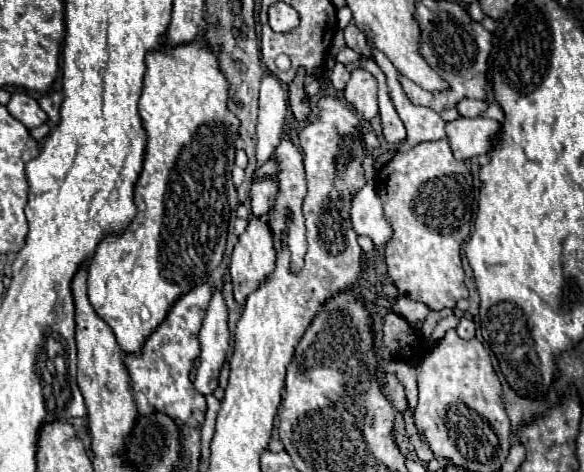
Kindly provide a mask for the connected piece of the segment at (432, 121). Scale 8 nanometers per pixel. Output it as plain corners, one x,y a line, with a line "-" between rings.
367,38
367,46
371,48
373,52
373,60
377,62
377,66
385,72
387,76
387,86
389,86
389,96
391,96
391,102
399,114
399,118
403,120
405,128
407,128
407,138
395,148
397,154
401,152
407,152
411,150
413,146
421,144
421,142
435,142
435,140
441,140
445,138
445,122
443,118
431,110
431,108
421,108
421,106
413,106
399,80
397,80
397,68
391,64
391,60
375,48
375,44
371,42
371,38

